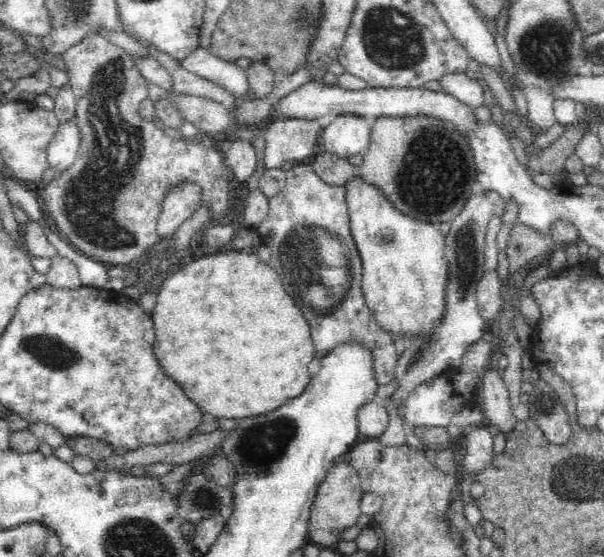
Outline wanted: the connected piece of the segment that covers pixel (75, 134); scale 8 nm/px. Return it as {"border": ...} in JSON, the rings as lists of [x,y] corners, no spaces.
{"border":[[[76,119],[60,124],[56,129],[47,147],[47,160],[49,167],[57,174],[66,171],[75,162],[81,144],[79,135]]]}

